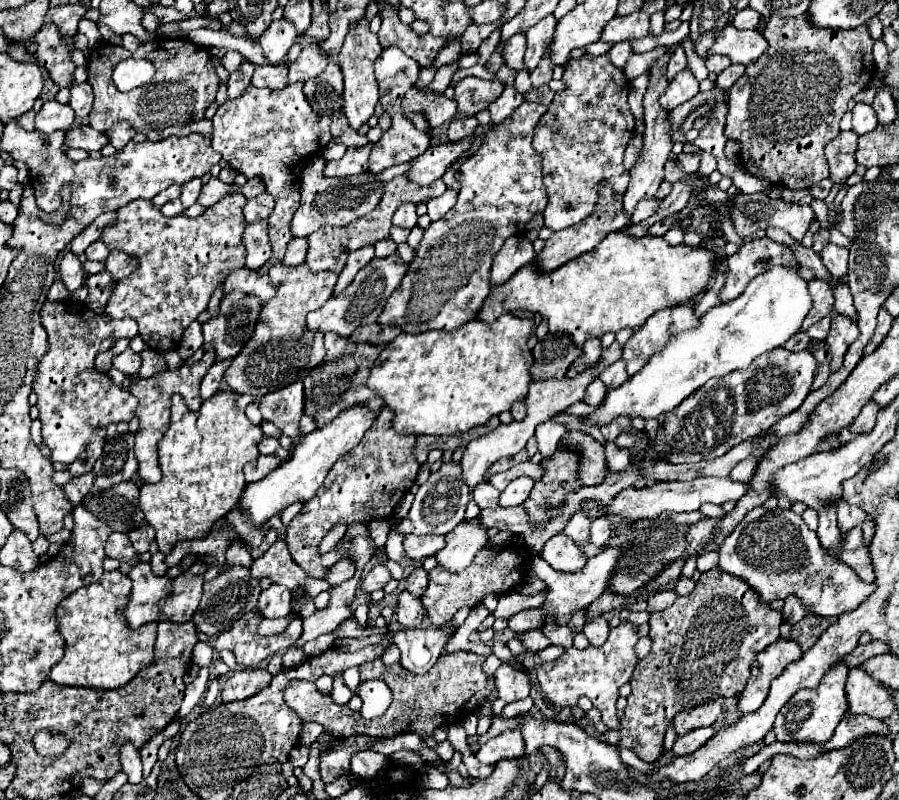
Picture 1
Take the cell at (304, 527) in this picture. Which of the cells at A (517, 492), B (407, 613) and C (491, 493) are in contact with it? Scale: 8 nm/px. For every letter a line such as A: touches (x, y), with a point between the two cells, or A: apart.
A: apart
B: apart
C: apart

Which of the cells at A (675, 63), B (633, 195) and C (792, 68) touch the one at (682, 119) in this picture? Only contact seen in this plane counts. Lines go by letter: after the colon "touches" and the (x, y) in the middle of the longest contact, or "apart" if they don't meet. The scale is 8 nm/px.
A: apart
B: touches (668, 127)
C: touches (725, 120)

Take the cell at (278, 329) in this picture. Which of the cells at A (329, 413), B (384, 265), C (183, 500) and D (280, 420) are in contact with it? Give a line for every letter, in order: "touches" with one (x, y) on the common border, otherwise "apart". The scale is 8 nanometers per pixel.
A: touches (315, 365)
B: touches (316, 309)
C: touches (242, 394)
D: touches (280, 388)

